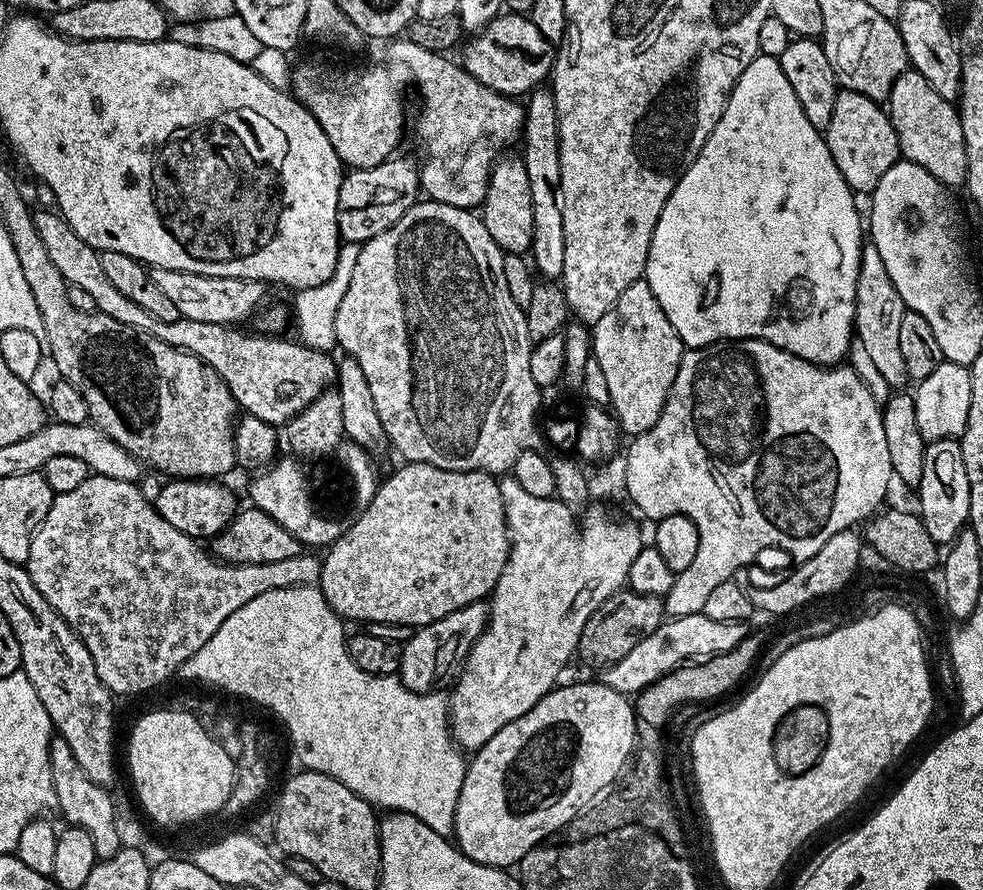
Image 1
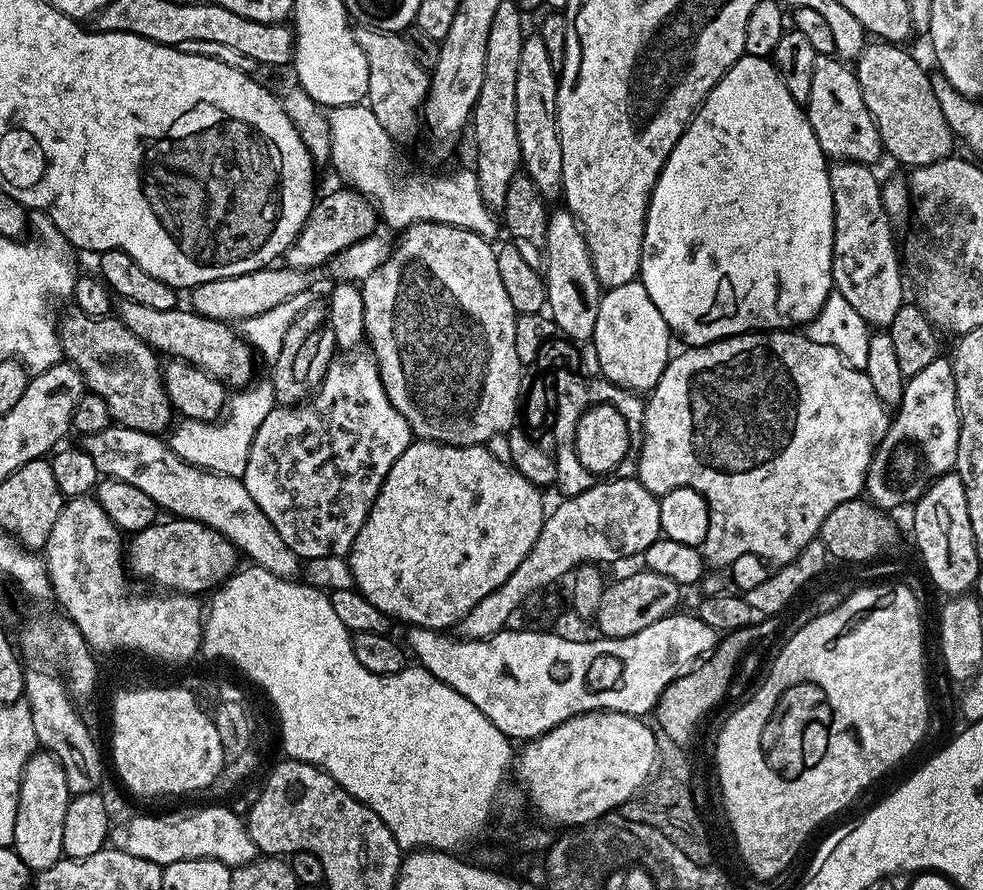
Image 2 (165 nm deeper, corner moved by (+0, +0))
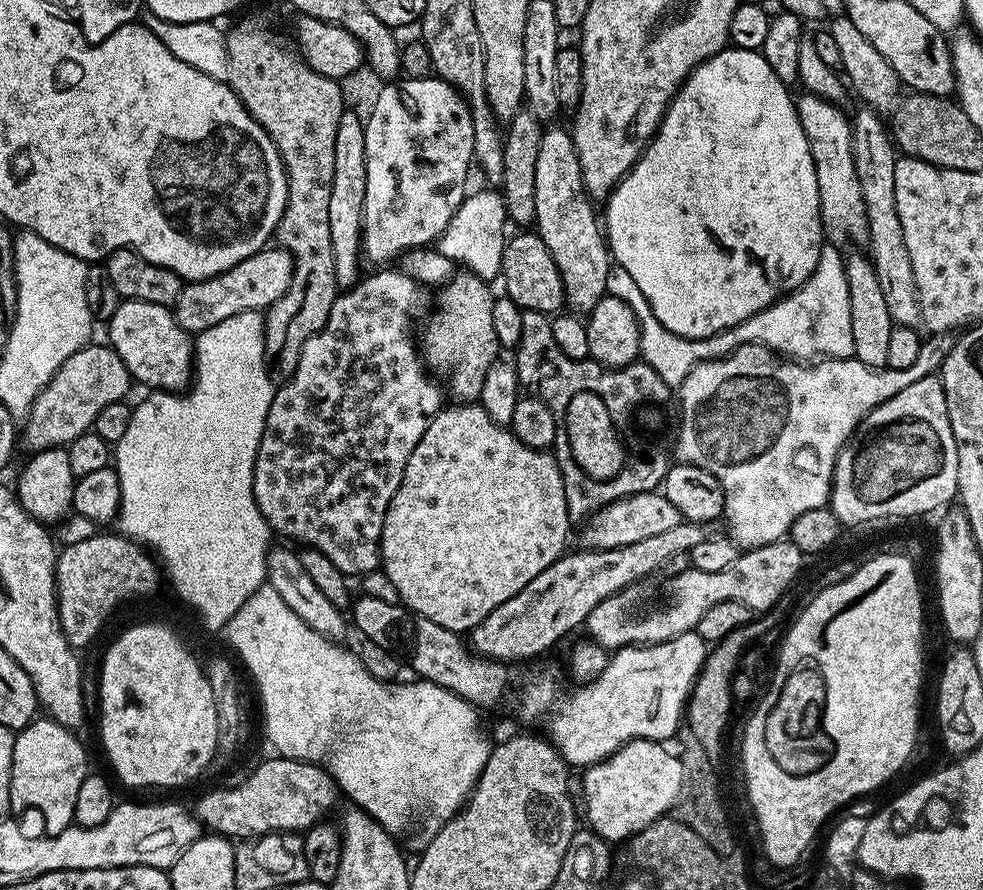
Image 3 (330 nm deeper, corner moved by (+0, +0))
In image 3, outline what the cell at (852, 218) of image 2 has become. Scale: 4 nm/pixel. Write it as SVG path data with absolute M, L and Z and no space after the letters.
M801 91L799 95L795 97L796 113L810 146L810 158L814 158L814 174L818 178L820 199L820 225L824 228L827 243L837 246L863 245L869 239L868 218L854 164L853 121L840 109L839 103L816 96L812 92Z

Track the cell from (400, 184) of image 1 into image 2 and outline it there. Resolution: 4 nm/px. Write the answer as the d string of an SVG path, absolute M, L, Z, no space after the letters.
M342 186L337 192L324 196L313 203L310 214L296 235L295 242L286 253L286 264L289 268L316 270L327 265L332 257L337 256L346 246L354 246L354 242L365 240L377 231L378 213L376 206L364 195Z

